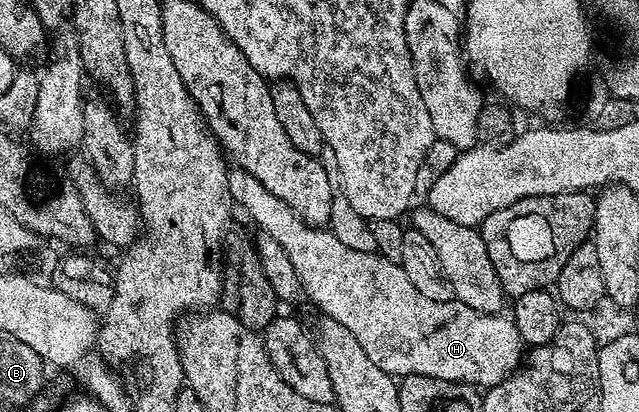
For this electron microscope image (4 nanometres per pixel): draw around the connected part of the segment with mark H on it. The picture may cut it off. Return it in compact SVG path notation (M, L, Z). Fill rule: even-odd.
M238 168L230 169L228 176L228 189L231 190L231 196L234 203L241 209L246 210L248 216L257 224L257 228L270 234L275 242L279 242L283 246L283 250L288 252L288 257L291 260L291 264L295 267L295 272L299 274L302 291L304 295L320 309L319 312L324 316L329 316L337 322L343 323L343 326L347 327L347 330L354 334L355 338L359 341L359 346L366 351L367 358L371 359L371 362L375 363L375 366L379 370L383 370L389 376L394 378L404 378L406 376L425 376L439 378L440 380L454 380L460 384L472 384L478 389L484 390L495 386L499 382L503 382L503 378L507 378L511 373L517 371L523 364L523 352L521 356L521 348L523 349L523 341L519 330L513 324L512 319L505 314L494 314L491 312L476 312L471 310L471 306L467 306L463 302L459 302L455 298L448 300L447 302L432 301L431 298L426 298L414 285L411 280L407 278L406 271L403 270L400 264L389 262L385 257L381 256L377 252L367 252L352 250L351 246L346 246L343 242L340 242L339 238L335 237L333 232L329 229L306 224L297 212L291 210L289 206L281 198L277 198L275 194L271 194L269 190L257 178L251 174L247 174Z

